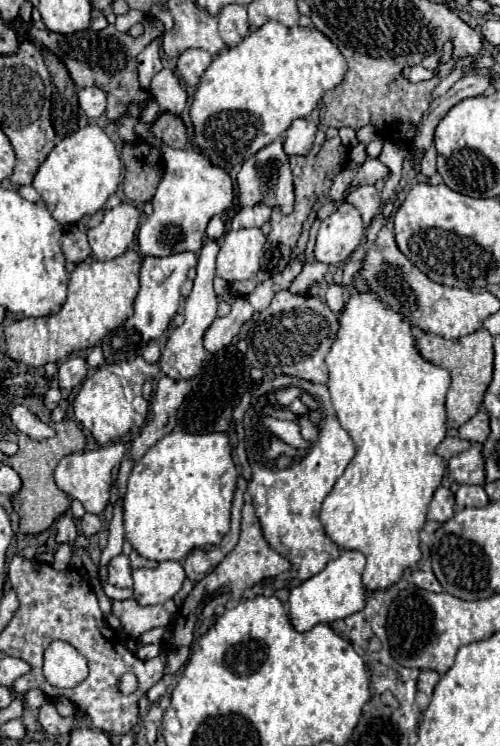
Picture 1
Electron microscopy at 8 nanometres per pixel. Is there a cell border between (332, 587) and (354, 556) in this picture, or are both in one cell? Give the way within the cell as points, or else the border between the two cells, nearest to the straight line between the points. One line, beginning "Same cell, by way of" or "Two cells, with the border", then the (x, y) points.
Same cell, by way of (338, 568)

